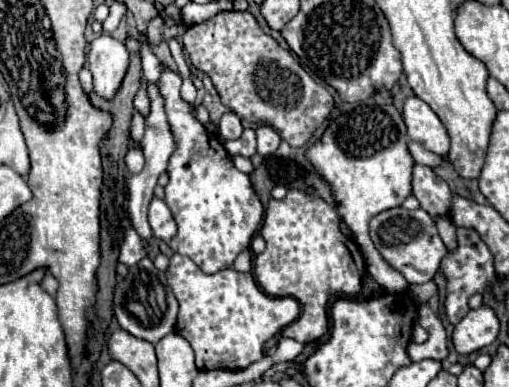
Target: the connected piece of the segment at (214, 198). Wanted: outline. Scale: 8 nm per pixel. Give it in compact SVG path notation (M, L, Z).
M164 69L160 91L166 101L170 129L176 137L176 151L168 165L170 181L166 185L164 201L174 215L178 233L168 245L176 253L190 257L204 273L216 273L232 267L238 253L250 247L250 241L262 223L264 207L248 175L234 167L220 139L212 137L212 133L198 123L192 105L182 101L180 83L182 79L178 73Z

